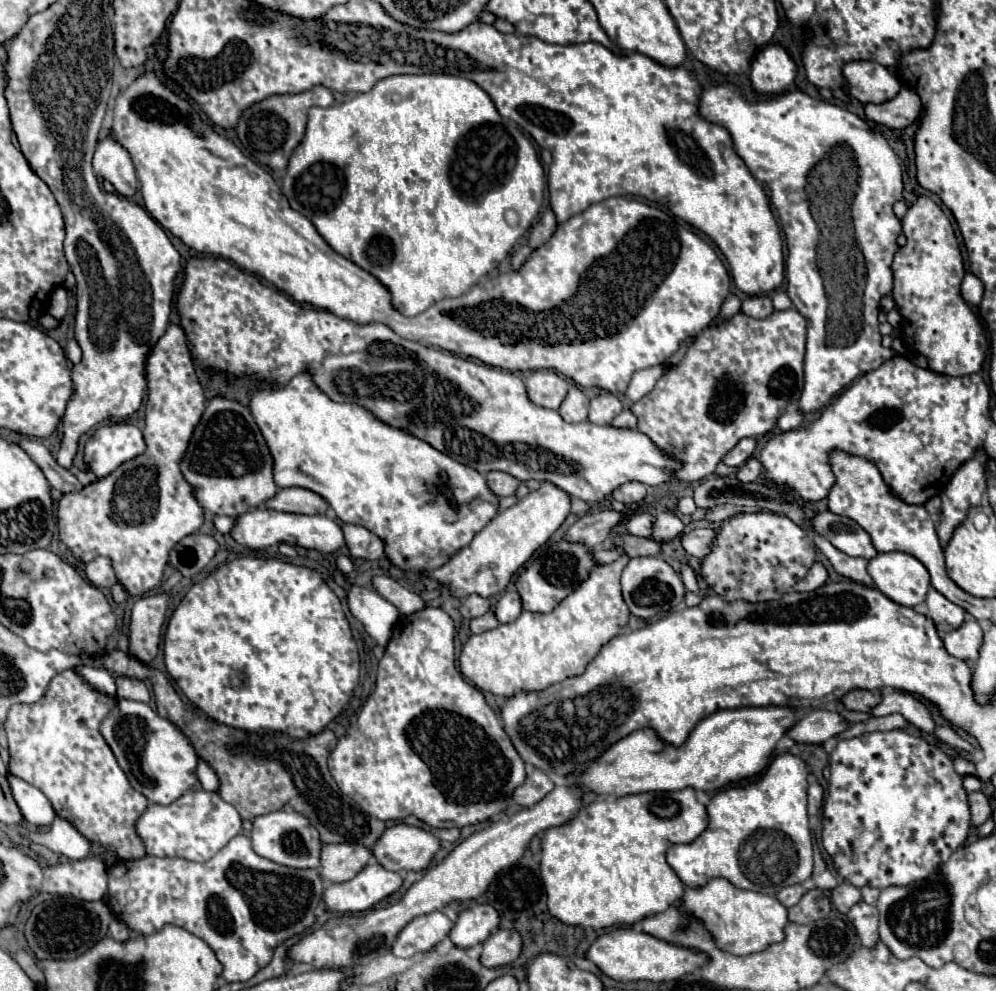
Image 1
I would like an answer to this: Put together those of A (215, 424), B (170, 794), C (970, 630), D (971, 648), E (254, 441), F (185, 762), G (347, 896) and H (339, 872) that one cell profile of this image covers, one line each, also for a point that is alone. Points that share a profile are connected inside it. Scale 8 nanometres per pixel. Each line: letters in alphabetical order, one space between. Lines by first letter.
A E
B F
C D
G
H

